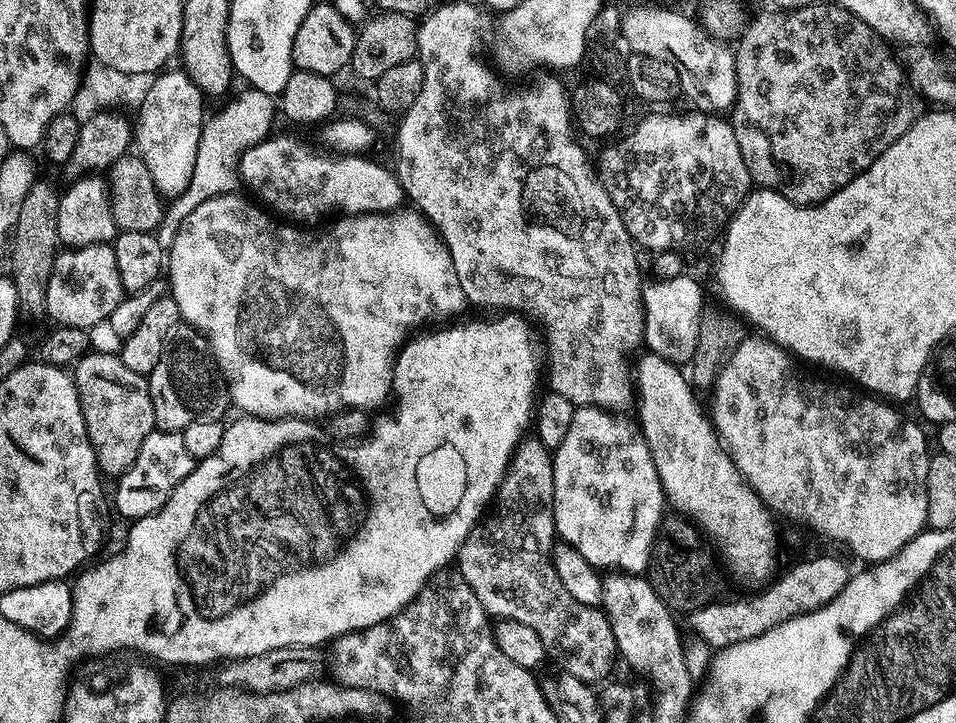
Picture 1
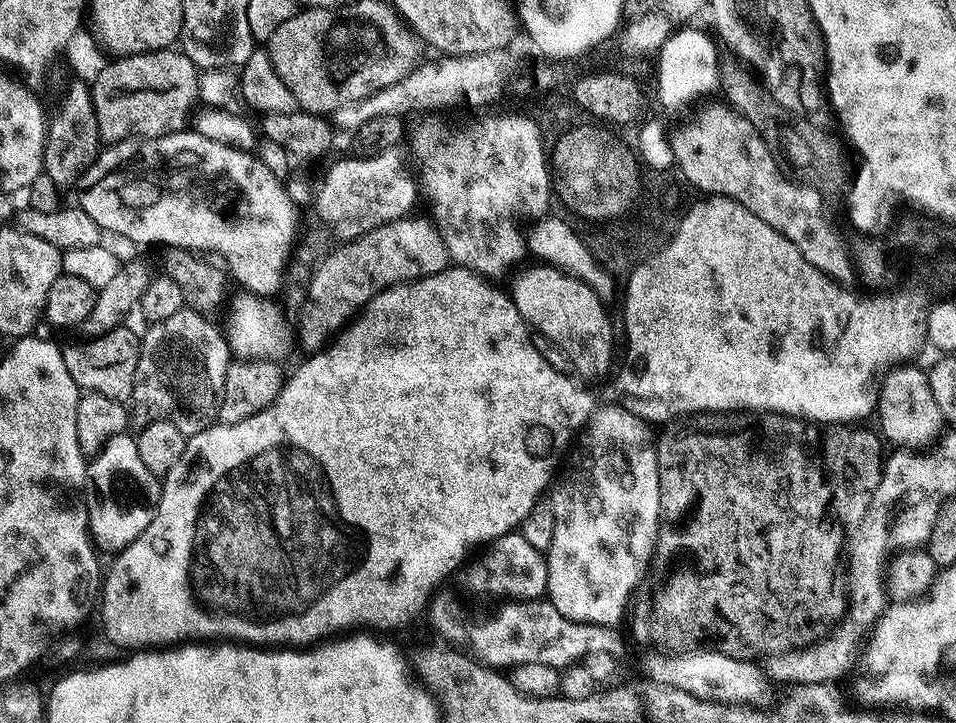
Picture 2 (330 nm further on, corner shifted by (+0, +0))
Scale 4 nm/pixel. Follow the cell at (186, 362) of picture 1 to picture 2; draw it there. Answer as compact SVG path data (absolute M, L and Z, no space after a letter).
M182 307L166 322L151 325L140 341L138 370L134 370L134 390L130 401L130 424L139 430L154 422L174 422L186 437L217 423L226 386L230 351L225 333L208 321L209 317L190 307Z

